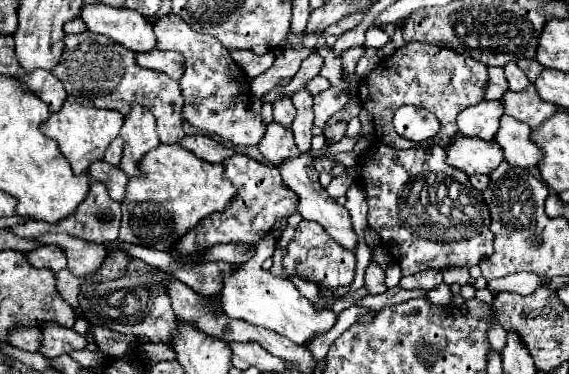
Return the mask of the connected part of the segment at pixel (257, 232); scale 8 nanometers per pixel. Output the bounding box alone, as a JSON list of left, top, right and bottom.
[173,154,299,258]

